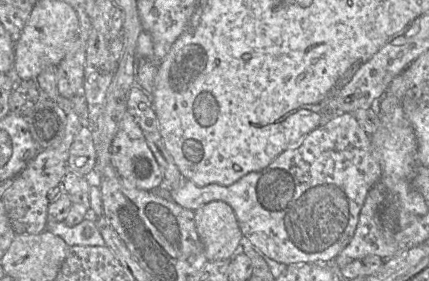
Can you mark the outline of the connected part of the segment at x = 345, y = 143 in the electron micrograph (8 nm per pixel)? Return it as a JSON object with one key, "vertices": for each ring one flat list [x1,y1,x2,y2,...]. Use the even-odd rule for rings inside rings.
{"vertices":[[344,113,310,132,298,146,283,151,263,170,250,172,228,186,197,186,184,180,180,187,170,190,170,199,193,212,212,201,227,203,236,215,243,237,265,258,284,265,332,263,351,241,365,199,381,175,382,167,369,134,352,114]]}

